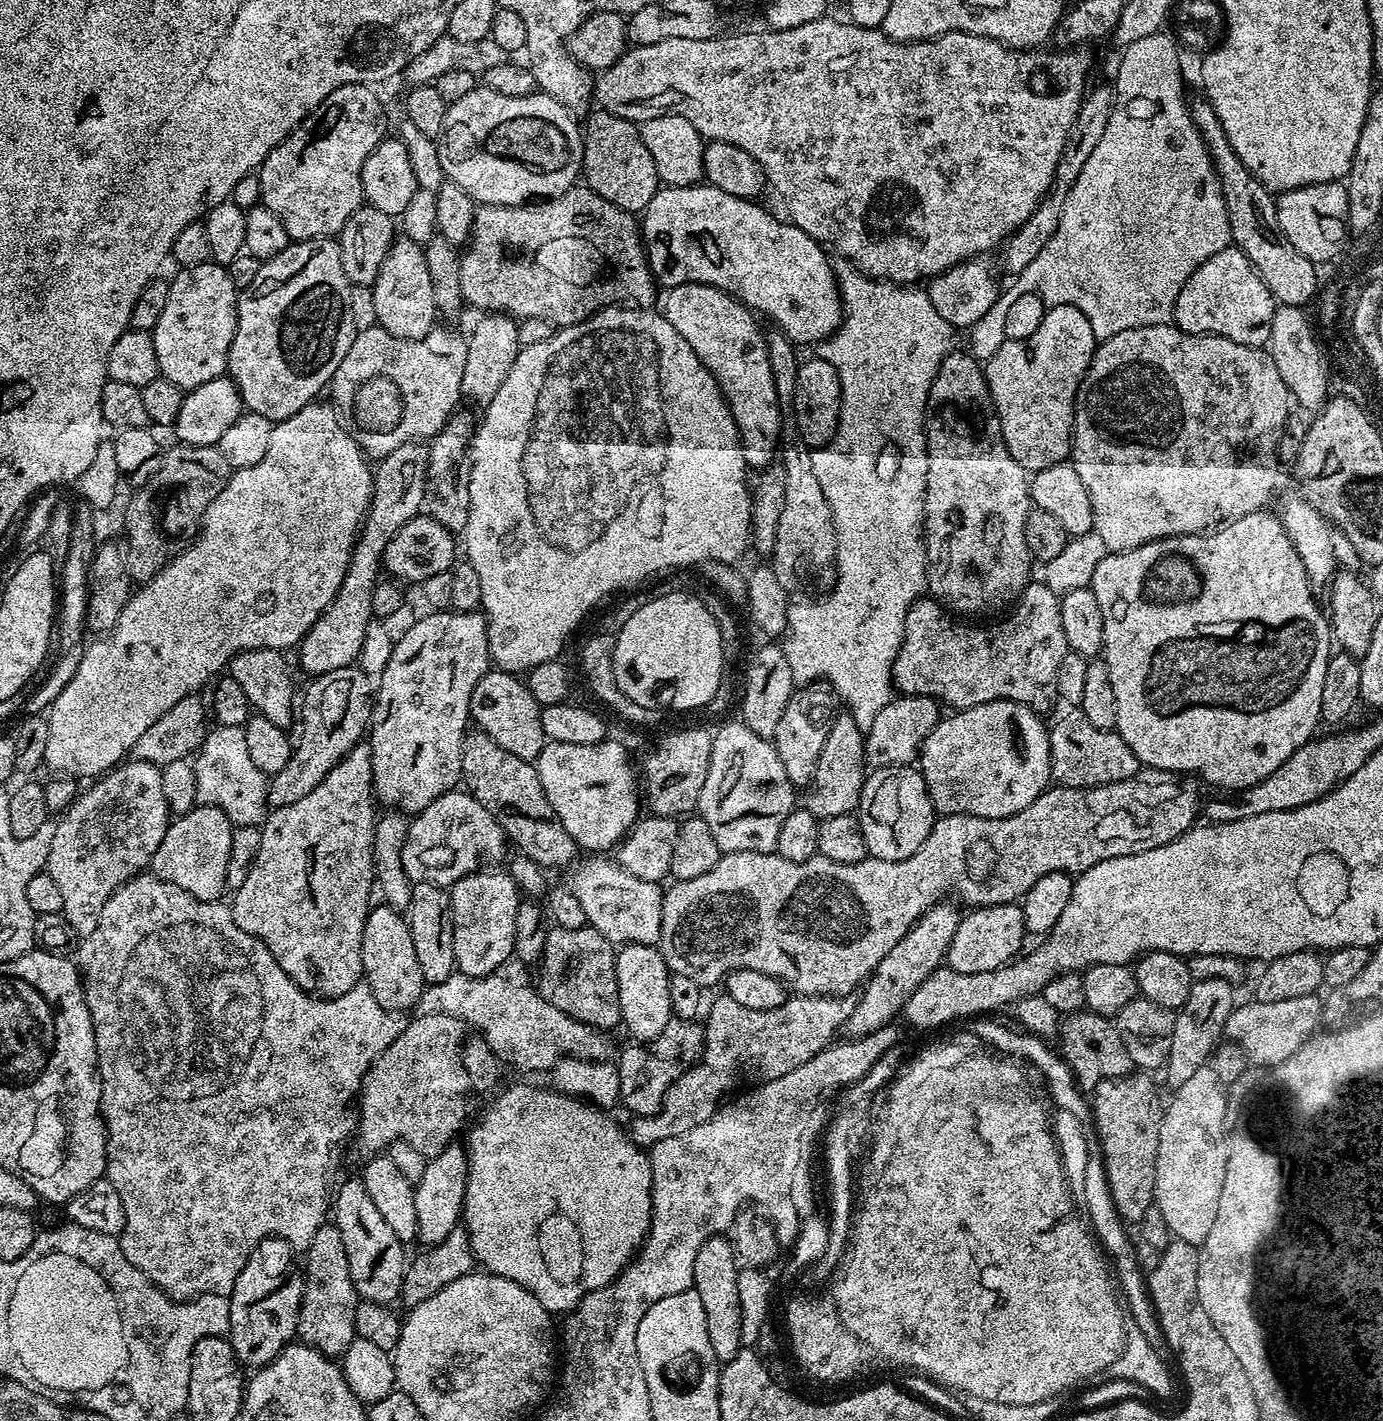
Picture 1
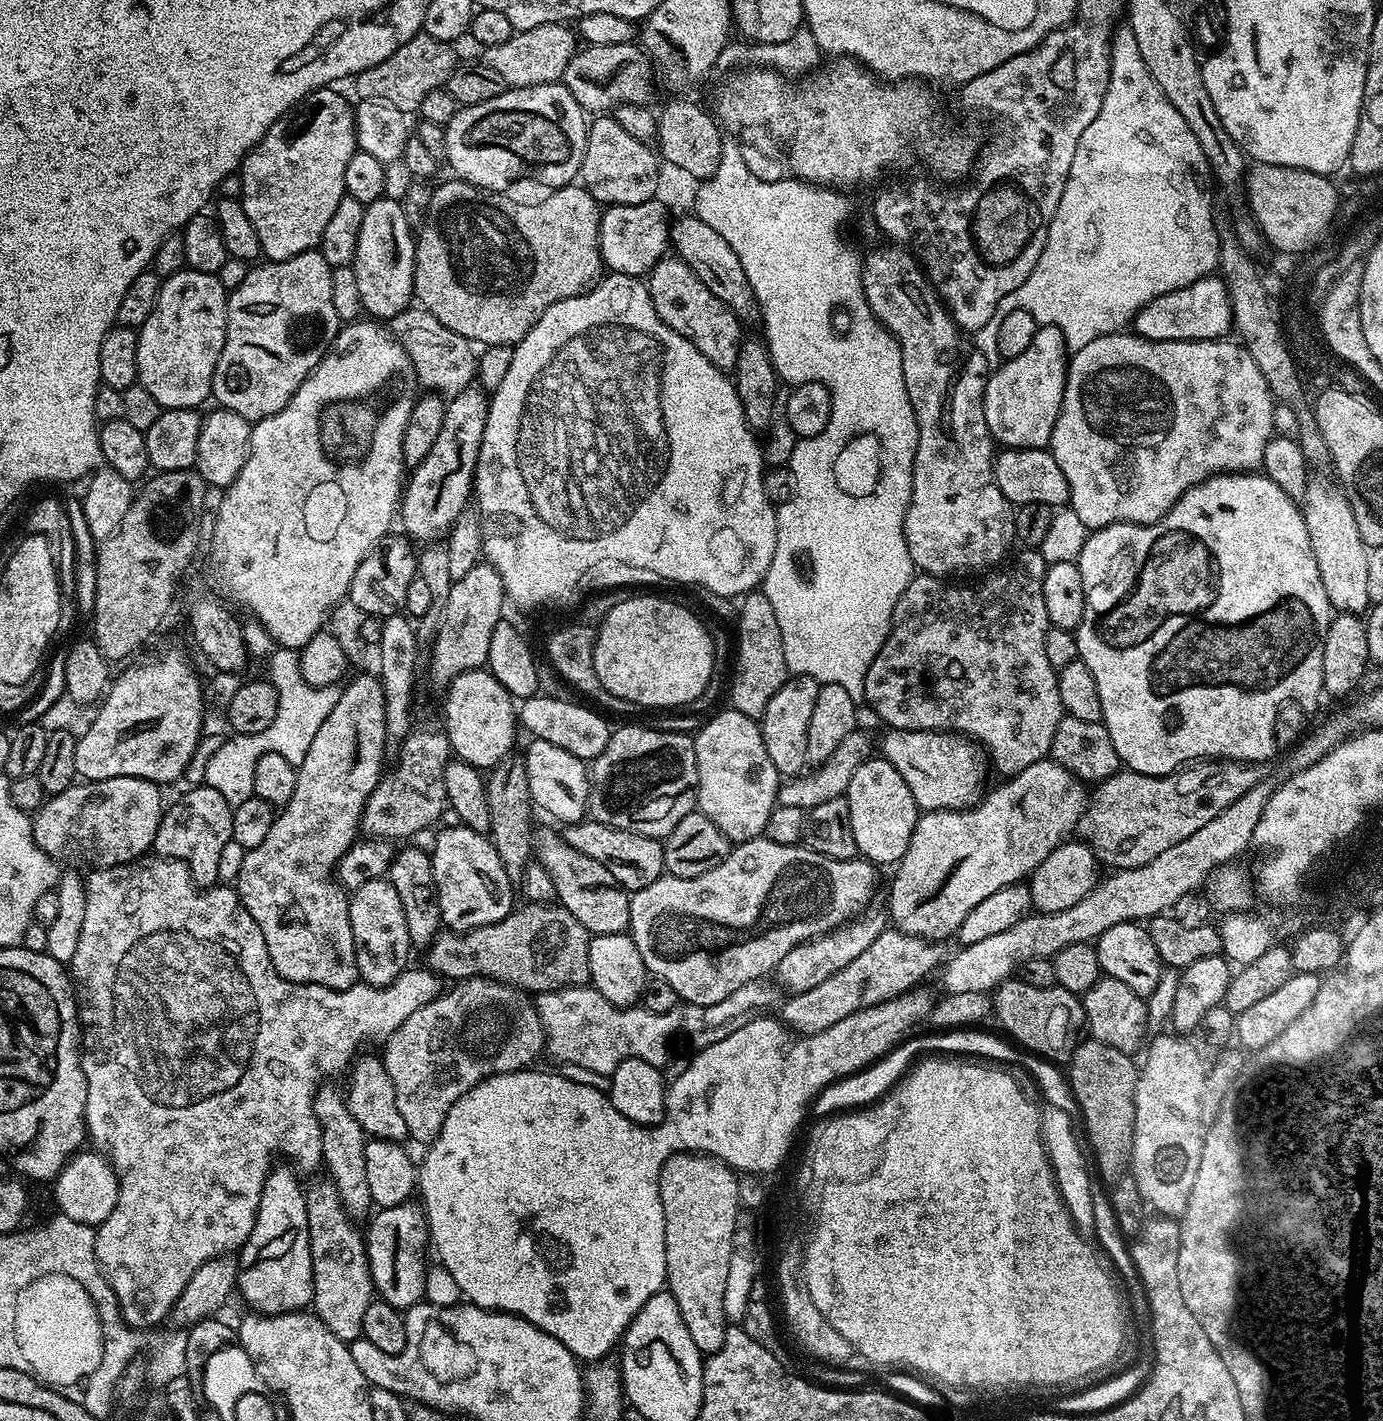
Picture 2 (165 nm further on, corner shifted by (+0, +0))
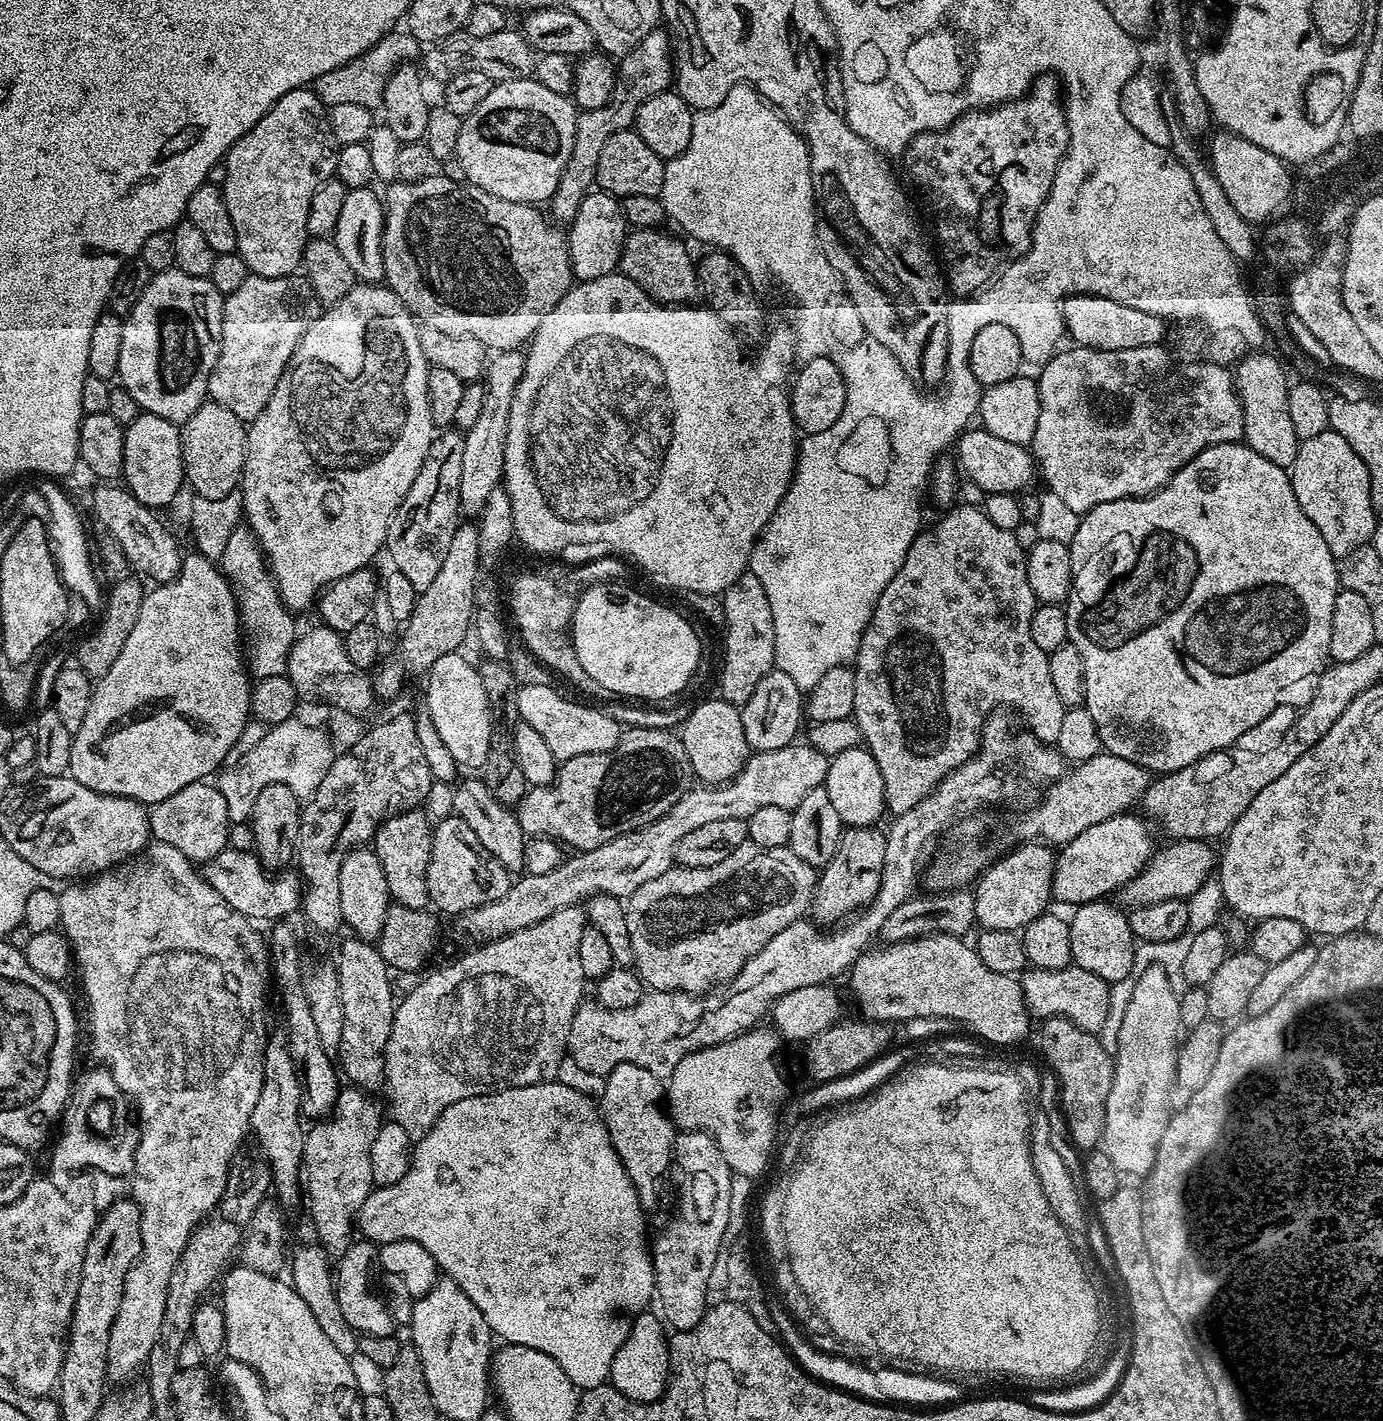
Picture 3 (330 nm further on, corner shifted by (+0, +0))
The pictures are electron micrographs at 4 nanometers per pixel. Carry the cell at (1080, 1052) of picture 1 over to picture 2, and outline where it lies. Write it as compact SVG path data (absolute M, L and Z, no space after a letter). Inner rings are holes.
M1009 978L997 986L991 997L994 1020L996 1016L997 1022L1009 1032L1007 1035L1017 1045L1020 1043L1022 1047L1028 1048L1024 1050L1029 1053L1053 1062L1071 1060L1072 1051L1080 1043L1086 1028L1084 1001L1077 993L1059 986L1026 986L1026 982L1018 978Z

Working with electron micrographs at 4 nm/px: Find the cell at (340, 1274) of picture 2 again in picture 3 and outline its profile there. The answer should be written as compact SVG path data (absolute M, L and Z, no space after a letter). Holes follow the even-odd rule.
M355 1086L341 1087L338 1098L336 1099L336 1107L328 1113L326 1118L320 1118L315 1121L313 1128L309 1127L304 1133L304 1158L302 1161L302 1176L306 1181L306 1192L308 1188L308 1212L312 1215L312 1228L316 1231L315 1239L321 1248L328 1253L329 1257L339 1258L343 1256L344 1251L354 1242L354 1225L357 1223L360 1211L362 1210L362 1202L366 1202L366 1198L372 1193L372 1167L370 1166L370 1146L374 1142L374 1138L378 1135L380 1125L385 1123L386 1116L380 1113L380 1104L375 1100L375 1095L369 1094L365 1089Z

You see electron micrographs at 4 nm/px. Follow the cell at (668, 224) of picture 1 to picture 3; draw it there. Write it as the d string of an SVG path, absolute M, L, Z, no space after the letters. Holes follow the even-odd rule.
M593 190L582 198L578 214L567 225L568 253L572 263L572 275L577 281L611 276L617 271L620 251L624 249L626 221L622 204L617 197L603 190Z

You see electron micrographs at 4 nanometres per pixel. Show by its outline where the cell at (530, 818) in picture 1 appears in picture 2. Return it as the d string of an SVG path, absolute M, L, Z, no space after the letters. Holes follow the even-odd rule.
M559 831L548 832L541 840L539 837L534 852L546 874L554 878L556 900L560 907L574 914L574 918L578 918L578 922L586 926L589 934L601 936L629 931L629 893L614 878L614 874L610 874L610 870L602 866L602 862L594 862L594 858L586 858L586 854L578 854L578 850L574 850L574 846L566 843Z

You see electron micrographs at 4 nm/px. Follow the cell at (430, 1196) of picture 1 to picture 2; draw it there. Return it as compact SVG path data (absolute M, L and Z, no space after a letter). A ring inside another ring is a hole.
M396 1202L384 1206L376 1217L367 1221L368 1232L363 1233L364 1253L372 1275L375 1295L390 1306L401 1310L413 1308L424 1296L424 1244L429 1243L428 1222L419 1203Z

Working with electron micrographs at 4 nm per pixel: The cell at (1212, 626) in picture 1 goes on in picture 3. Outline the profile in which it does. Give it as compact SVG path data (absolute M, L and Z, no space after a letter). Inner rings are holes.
M1243 442L1210 445L1150 496L1094 506L1081 515L1078 534L1074 534L1070 547L1072 589L1066 601L1066 626L1069 641L1082 654L1086 678L1083 707L1098 726L1103 751L1147 768L1149 773L1177 772L1211 752L1222 752L1243 741L1240 739L1247 732L1254 731L1275 710L1283 688L1292 688L1307 676L1315 677L1329 663L1330 618L1334 618L1334 598L1341 591L1337 557L1330 554L1330 546L1326 546L1314 522L1302 514L1298 498L1294 498L1291 475Z

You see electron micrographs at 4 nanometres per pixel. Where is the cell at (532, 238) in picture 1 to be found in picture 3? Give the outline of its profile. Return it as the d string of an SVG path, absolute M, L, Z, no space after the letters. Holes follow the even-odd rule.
M442 174L435 176L427 176L425 180L419 180L413 184L405 184L403 182L392 182L387 185L388 193L383 193L382 199L384 201L384 233L382 234L382 262L384 263L384 280L387 287L391 288L396 293L396 297L404 303L404 305L412 311L412 315L416 317L417 321L423 327L433 328L434 330L442 330L442 334L454 334L458 338L478 338L478 342L482 342L484 347L491 350L493 353L497 352L514 352L523 349L525 345L532 339L532 335L538 330L538 326L542 322L542 318L546 314L550 314L550 310L554 310L554 306L558 306L558 302L562 302L562 298L574 286L574 277L572 275L572 263L570 262L570 254L568 253L568 238L567 235L547 215L540 213L539 207L531 204L523 204L522 202L510 202L506 198L498 198L494 194L486 194L486 190L476 188L474 185L458 180L451 180Z

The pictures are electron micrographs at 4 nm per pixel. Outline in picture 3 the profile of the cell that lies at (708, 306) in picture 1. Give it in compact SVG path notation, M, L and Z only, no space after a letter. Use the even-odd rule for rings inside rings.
M659 227L637 228L629 231L624 238L624 249L620 251L619 271L630 278L650 299L660 304L688 306L701 295L694 256L684 249L680 240L675 240L668 232L660 232Z

